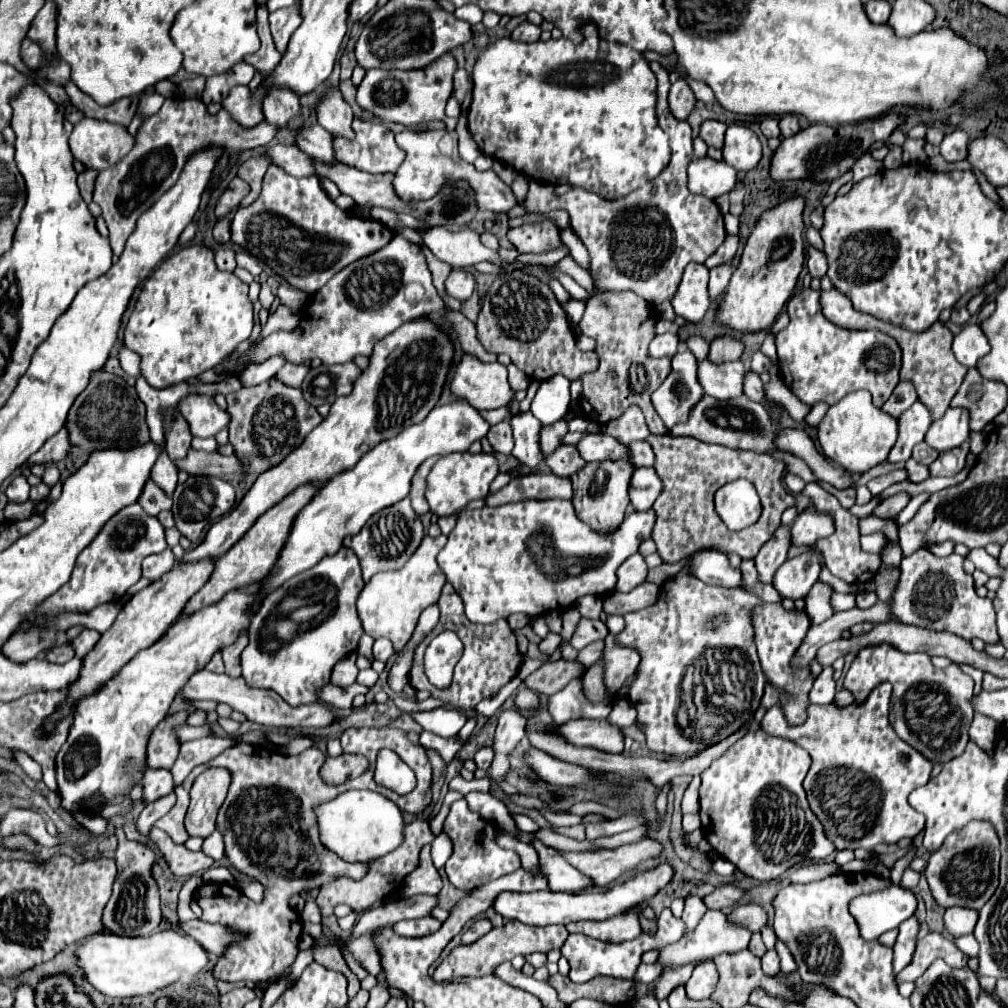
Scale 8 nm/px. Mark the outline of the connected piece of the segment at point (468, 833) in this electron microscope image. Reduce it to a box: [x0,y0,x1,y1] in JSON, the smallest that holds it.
[443,798,521,892]

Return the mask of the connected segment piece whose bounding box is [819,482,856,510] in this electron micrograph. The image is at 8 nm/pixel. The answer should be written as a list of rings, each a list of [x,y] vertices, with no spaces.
[[[819,482],[827,492],[830,494],[834,495],[840,502],[840,504],[843,506],[845,509],[851,508],[856,502],[856,492],[854,488],[849,488],[845,490],[838,490],[835,487],[833,487],[830,484],[827,484],[827,482]]]

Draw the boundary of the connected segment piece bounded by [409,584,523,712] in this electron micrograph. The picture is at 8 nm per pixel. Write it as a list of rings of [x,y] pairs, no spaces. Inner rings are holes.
[[[445,584],[443,586],[443,592],[441,592],[441,598],[437,602],[439,610],[441,610],[441,620],[439,624],[435,626],[433,630],[433,636],[437,636],[439,632],[443,630],[453,630],[457,632],[457,636],[461,638],[461,642],[465,644],[465,652],[463,652],[463,660],[459,660],[457,666],[454,668],[452,684],[449,690],[437,690],[433,684],[429,684],[429,680],[425,678],[423,674],[423,646],[421,644],[417,650],[415,650],[415,660],[413,660],[413,668],[409,672],[409,680],[411,680],[411,686],[415,690],[429,690],[429,694],[433,698],[439,698],[443,700],[445,704],[453,706],[453,708],[459,708],[459,710],[473,710],[475,704],[479,704],[481,700],[485,698],[491,698],[495,696],[505,684],[509,684],[517,674],[519,674],[519,668],[521,668],[521,662],[523,662],[523,654],[519,652],[517,648],[517,640],[515,640],[515,634],[513,630],[509,628],[507,620],[501,620],[501,622],[495,622],[491,626],[483,626],[483,624],[473,624],[465,618],[465,612],[463,612],[463,606],[461,606],[461,596],[455,594],[453,586]]]

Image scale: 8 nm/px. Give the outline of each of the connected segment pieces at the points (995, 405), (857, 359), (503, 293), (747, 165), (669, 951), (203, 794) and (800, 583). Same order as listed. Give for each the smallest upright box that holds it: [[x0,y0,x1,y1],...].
[[951,368,1007,430],[777,288,901,406],[477,272,599,380],[723,124,761,172],[657,910,751,970],[185,768,229,838],[773,552,819,600]]

